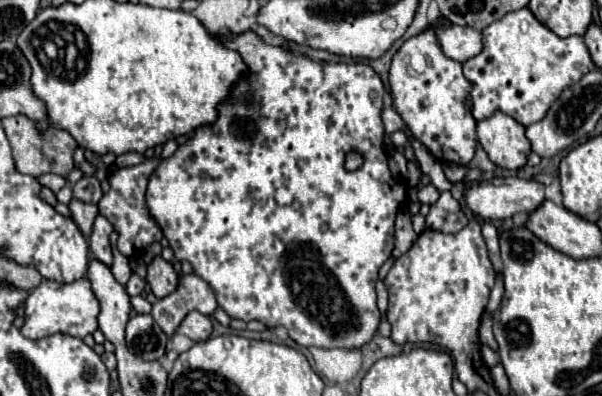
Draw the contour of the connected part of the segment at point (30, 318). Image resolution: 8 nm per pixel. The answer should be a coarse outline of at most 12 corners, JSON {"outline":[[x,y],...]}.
{"outline":[[42,281],[20,333],[86,337],[98,329],[90,281]]}

